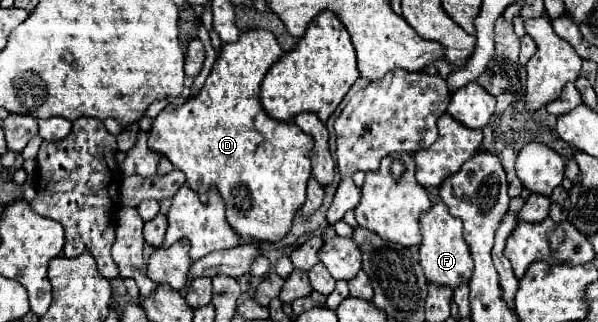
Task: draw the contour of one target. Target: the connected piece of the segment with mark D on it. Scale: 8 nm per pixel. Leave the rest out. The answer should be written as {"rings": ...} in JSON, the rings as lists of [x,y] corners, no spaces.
{"rings":[[[261,28],[241,32],[237,42],[221,46],[201,92],[181,106],[163,108],[149,130],[151,148],[167,156],[175,168],[185,172],[189,188],[193,188],[201,196],[207,194],[207,188],[211,184],[219,188],[227,206],[227,220],[245,242],[249,242],[251,238],[261,242],[281,240],[289,232],[297,208],[301,208],[305,202],[305,186],[311,176],[309,154],[315,140],[303,134],[301,128],[293,122],[289,124],[269,118],[259,100],[259,82],[281,54],[283,50],[279,48],[279,42],[275,40],[275,36],[271,36],[271,32]]]}

